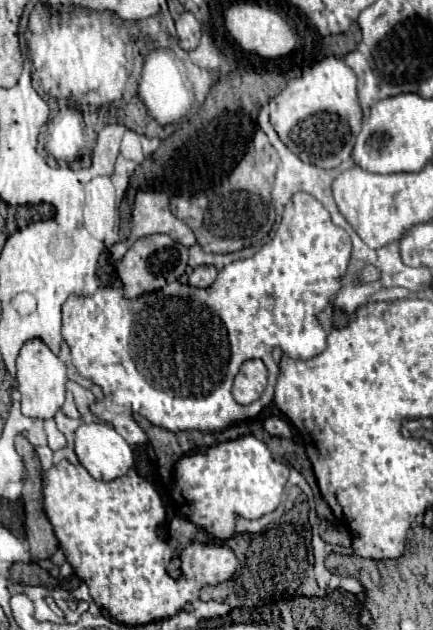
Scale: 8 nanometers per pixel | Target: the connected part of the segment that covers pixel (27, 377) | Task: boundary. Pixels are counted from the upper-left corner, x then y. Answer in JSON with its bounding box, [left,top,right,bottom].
[16,340,68,420]

